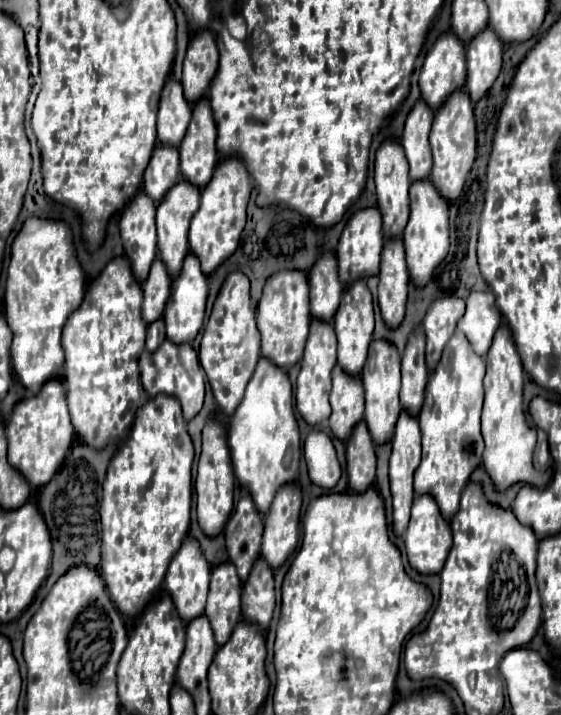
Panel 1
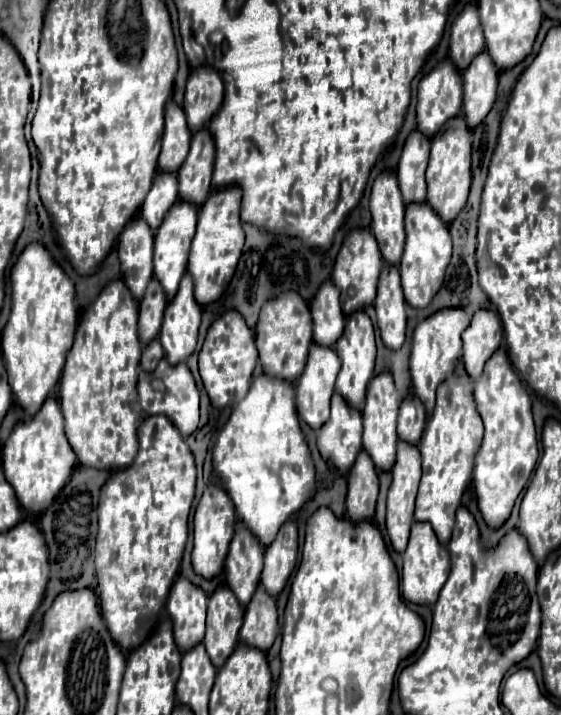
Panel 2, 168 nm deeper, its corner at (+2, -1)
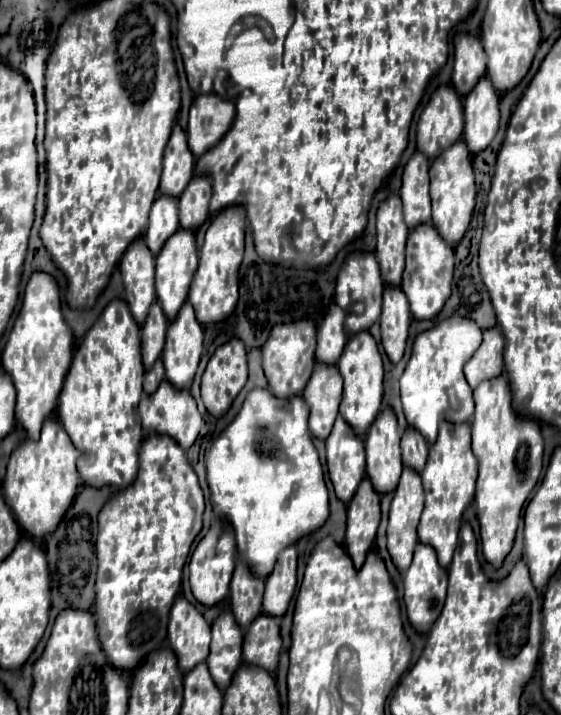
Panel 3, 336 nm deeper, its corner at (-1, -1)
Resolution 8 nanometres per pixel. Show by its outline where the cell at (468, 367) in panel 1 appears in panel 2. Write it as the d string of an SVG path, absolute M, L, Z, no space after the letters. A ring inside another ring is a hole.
M463 364L437 388L437 406L425 424L419 452L423 458L423 476L417 494L415 520L429 522L441 544L447 544L455 524L455 510L461 504L461 496L471 482L473 460L483 438L483 422L475 410L473 382L467 376Z

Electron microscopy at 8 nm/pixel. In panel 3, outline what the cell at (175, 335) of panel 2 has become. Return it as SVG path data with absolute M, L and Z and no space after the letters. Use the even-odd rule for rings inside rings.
M184 302L178 316L168 324L166 346L162 352L166 380L176 388L188 388L202 354L202 326L190 302Z

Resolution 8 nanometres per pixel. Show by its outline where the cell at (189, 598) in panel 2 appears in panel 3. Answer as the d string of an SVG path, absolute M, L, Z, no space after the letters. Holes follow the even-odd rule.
M178 596L170 610L168 640L172 650L176 650L182 672L188 672L198 662L204 662L210 652L210 624L184 596Z

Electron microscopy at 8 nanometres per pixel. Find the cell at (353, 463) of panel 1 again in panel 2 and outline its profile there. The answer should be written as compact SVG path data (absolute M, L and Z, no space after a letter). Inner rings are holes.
M367 452L357 456L355 466L349 472L349 492L345 516L351 522L371 522L375 516L375 504L379 494L377 470Z

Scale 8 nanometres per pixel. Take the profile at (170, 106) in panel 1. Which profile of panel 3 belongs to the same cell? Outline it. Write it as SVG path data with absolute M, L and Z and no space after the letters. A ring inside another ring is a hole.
M176 124L172 128L172 136L164 150L164 168L160 178L160 192L168 196L180 196L194 176L194 154L188 148L186 132Z

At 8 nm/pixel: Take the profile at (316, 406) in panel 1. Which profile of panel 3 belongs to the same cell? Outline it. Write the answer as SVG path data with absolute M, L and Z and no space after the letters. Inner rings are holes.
M316 362L314 372L302 392L310 408L308 428L316 438L326 438L334 426L342 394L342 378L336 366Z

